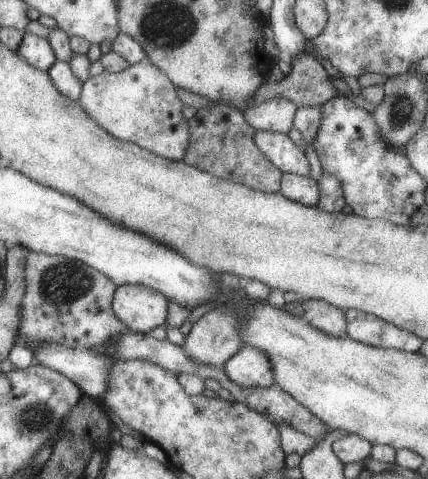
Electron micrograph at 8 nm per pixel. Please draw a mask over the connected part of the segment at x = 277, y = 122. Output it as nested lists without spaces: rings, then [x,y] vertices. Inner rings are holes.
[[[275,97],[265,103],[247,105],[242,112],[253,129],[271,130],[288,135],[295,127],[293,117],[297,109],[298,105],[288,99]]]

